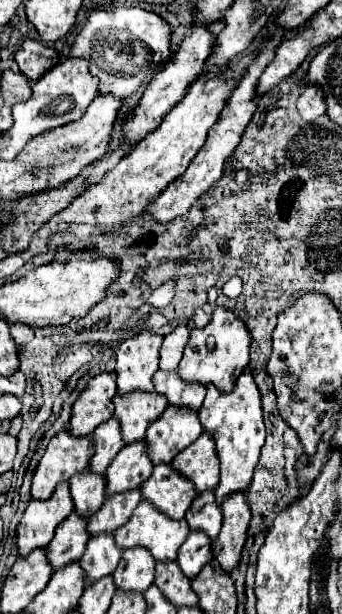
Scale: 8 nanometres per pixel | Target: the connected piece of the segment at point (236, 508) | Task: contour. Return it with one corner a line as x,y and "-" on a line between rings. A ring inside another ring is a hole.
233,492
221,504
223,510
223,528
217,536
217,544
213,540
213,556
225,572
231,572
241,558
241,550
245,546
247,528
251,522
251,510
247,502
247,492

